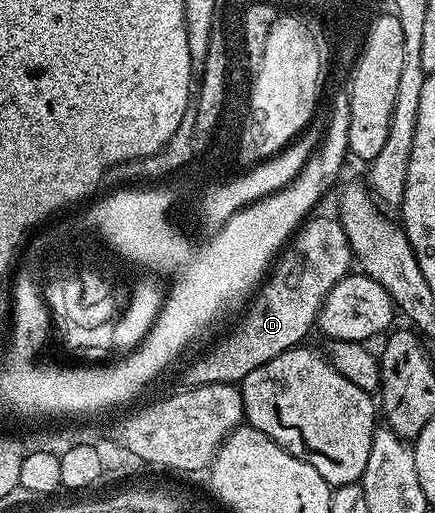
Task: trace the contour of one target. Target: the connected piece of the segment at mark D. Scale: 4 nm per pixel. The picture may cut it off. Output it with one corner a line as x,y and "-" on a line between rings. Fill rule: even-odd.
312,215
291,236
289,243
283,248
281,255
274,261
269,275
259,285
253,299
245,308
243,321
224,338
220,344
215,344
196,364
187,368
188,385
197,384
233,384
238,385
257,366
265,366
269,358
277,358
277,354
285,354
285,350
298,348
303,340
310,334
311,328
316,327
319,311
323,309
323,303
333,288
352,271
353,255
349,238
338,218
332,216

